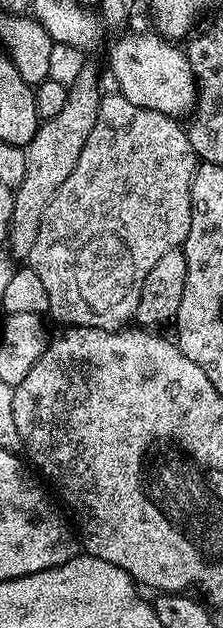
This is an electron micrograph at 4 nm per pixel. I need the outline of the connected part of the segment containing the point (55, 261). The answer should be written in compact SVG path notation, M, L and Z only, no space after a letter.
M119 94L102 95L99 106L99 118L95 122L95 130L87 138L83 146L83 154L79 154L79 162L75 162L75 170L71 170L67 182L59 186L55 198L43 210L43 218L39 222L39 234L35 237L35 246L31 246L31 254L27 257L28 263L39 274L43 287L47 290L49 299L50 317L62 320L62 325L76 326L79 328L111 328L120 330L136 317L139 306L139 294L143 290L143 278L151 274L151 266L167 254L167 250L181 248L185 243L187 234L191 230L191 182L199 163L197 151L191 146L189 133L184 127L181 128L176 119L167 114L159 114L159 110L143 110L143 106L135 106L135 102L127 102Z

